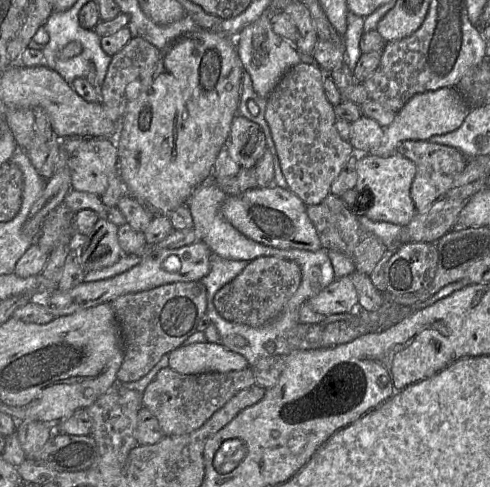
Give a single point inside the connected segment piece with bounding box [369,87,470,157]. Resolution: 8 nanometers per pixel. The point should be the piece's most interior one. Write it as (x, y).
(437, 112)

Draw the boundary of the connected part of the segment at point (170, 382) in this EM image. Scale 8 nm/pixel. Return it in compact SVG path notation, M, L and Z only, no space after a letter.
M162 368L142 394L143 407L157 418L164 436L183 435L200 428L216 411L236 393L255 384L252 369L239 371L180 374Z

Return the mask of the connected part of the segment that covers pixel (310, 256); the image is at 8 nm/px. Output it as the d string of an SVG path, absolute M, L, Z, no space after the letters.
M213 179L199 186L188 200L188 206L194 223L194 231L200 241L207 244L211 250L223 259L229 260L247 260L251 261L261 256L275 256L279 258L305 259L307 263L311 263L311 268L320 265L321 260L331 261L325 249L321 248L317 251L308 251L300 249L278 249L275 247L258 243L234 228L221 215L220 208L227 194L223 192L214 182Z

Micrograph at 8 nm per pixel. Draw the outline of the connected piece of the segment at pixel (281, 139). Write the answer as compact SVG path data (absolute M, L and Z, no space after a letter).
M300 61L287 71L276 85L268 97L265 111L265 119L271 129L271 136L288 189L307 206L320 203L330 194L333 181L348 158L355 153L350 142L343 140L335 128L335 107L325 95L323 87L325 77L326 73L318 65Z

